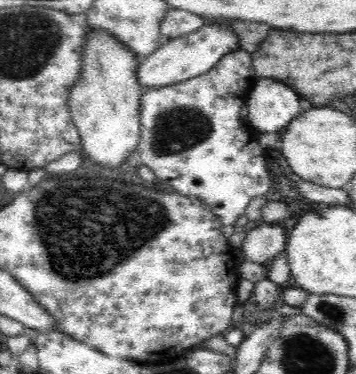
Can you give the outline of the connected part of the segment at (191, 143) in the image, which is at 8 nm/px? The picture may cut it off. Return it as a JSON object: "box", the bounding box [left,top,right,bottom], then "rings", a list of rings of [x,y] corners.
{"box":[139,48,271,225],"rings":[[[239,48],[224,55],[207,73],[187,81],[151,87],[140,99],[139,157],[162,181],[163,186],[181,195],[198,199],[219,218],[222,225],[235,225],[239,215],[255,197],[270,196],[271,174],[267,168],[268,151],[261,148],[257,132],[249,123],[244,126],[239,111],[256,80],[252,55]]]}

